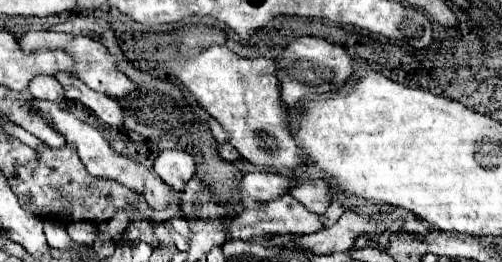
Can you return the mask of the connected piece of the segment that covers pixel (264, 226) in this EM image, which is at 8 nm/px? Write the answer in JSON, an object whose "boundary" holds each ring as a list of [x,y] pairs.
{"boundary":[[[283,195],[281,199],[275,199],[273,203],[269,203],[265,207],[259,207],[259,209],[245,209],[241,215],[237,213],[235,217],[231,217],[227,221],[227,235],[231,235],[233,239],[243,239],[243,241],[251,241],[255,235],[267,235],[267,233],[275,233],[275,235],[287,235],[287,233],[307,235],[307,233],[315,233],[319,229],[321,229],[319,215],[307,211],[291,195]]]}

